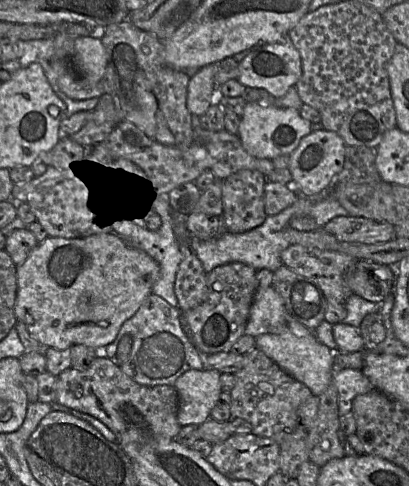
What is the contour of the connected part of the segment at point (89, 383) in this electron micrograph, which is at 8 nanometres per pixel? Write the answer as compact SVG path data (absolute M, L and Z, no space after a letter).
M95 358L85 370L73 367L64 370L57 377L56 403L87 413L102 421L119 438L119 445L126 443L147 444L159 438L176 439L182 426L177 420L179 397L174 386L144 386L127 376L115 362L109 358Z

